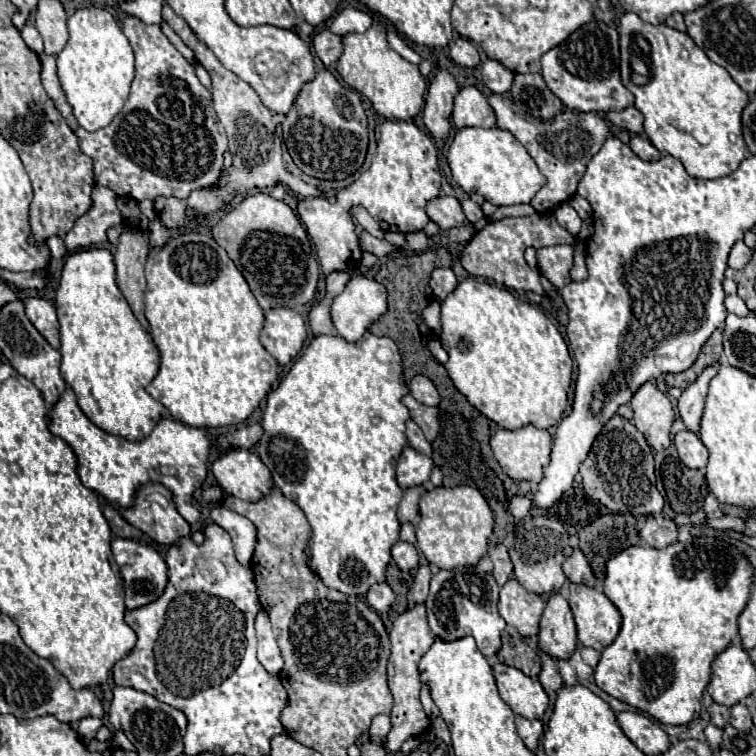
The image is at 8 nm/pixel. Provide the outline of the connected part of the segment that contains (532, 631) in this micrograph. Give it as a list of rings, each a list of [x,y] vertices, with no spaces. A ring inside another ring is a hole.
[[[509,580],[501,588],[499,614],[505,618],[507,626],[515,628],[521,636],[535,636],[539,632],[539,620],[545,610],[545,602],[527,592],[517,580]]]

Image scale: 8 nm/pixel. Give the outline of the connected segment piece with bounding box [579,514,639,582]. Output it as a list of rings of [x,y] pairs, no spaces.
[[[607,514],[579,530],[579,548],[587,556],[597,580],[605,580],[605,562],[629,546],[639,544],[635,522],[623,514]]]

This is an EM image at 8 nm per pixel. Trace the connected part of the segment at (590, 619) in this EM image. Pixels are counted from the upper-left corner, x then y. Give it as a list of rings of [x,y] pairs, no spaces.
[[[569,584],[567,592],[567,602],[575,616],[579,642],[601,652],[619,634],[619,610],[603,592],[585,584]]]

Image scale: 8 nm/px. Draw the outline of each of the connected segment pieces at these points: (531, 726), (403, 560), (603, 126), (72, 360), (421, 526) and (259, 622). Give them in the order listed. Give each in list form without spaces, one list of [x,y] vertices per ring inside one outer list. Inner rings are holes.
[[[517,716],[515,724],[517,724],[517,732],[519,732],[521,740],[525,742],[525,746],[529,750],[537,750],[543,734],[543,723],[539,722],[539,720],[527,720],[523,716]]]
[[[397,542],[393,544],[391,548],[391,556],[395,560],[395,564],[401,568],[401,570],[415,570],[419,566],[419,554],[417,554],[417,548],[409,542]]]
[[[491,94],[489,104],[497,116],[497,128],[509,130],[527,148],[527,152],[533,156],[535,164],[547,178],[547,184],[535,194],[535,198],[531,200],[531,206],[537,212],[551,212],[559,208],[563,202],[567,202],[567,198],[575,194],[577,184],[585,174],[587,162],[601,150],[601,146],[609,138],[609,126],[603,114],[599,116],[597,112],[565,110],[549,122],[549,120],[527,116],[507,96],[501,96],[501,94]]]
[[[91,248],[69,254],[55,306],[61,322],[61,374],[73,388],[79,408],[93,424],[113,436],[145,440],[163,416],[163,404],[145,390],[159,372],[159,350],[115,284],[111,252]]]
[[[423,486],[407,488],[399,504],[397,516],[399,522],[405,524],[405,522],[415,522],[417,516],[421,514],[417,524],[417,544],[419,550],[425,554],[427,562],[447,570],[457,566],[475,566],[489,550],[489,536],[495,524],[487,500],[481,496],[477,488],[471,486],[453,486],[453,488],[437,486],[433,490],[427,490],[425,494],[423,492],[425,492]],[[453,514],[457,514],[457,528],[447,524],[447,518],[451,518]]]
[[[261,610],[257,614],[257,620],[255,620],[255,630],[257,630],[257,640],[259,640],[259,646],[257,646],[257,656],[259,656],[259,662],[263,664],[263,668],[269,672],[269,674],[279,674],[281,668],[283,668],[283,658],[279,654],[279,646],[277,646],[277,640],[275,640],[275,634],[271,630],[271,624],[269,624],[269,618],[267,614]]]

